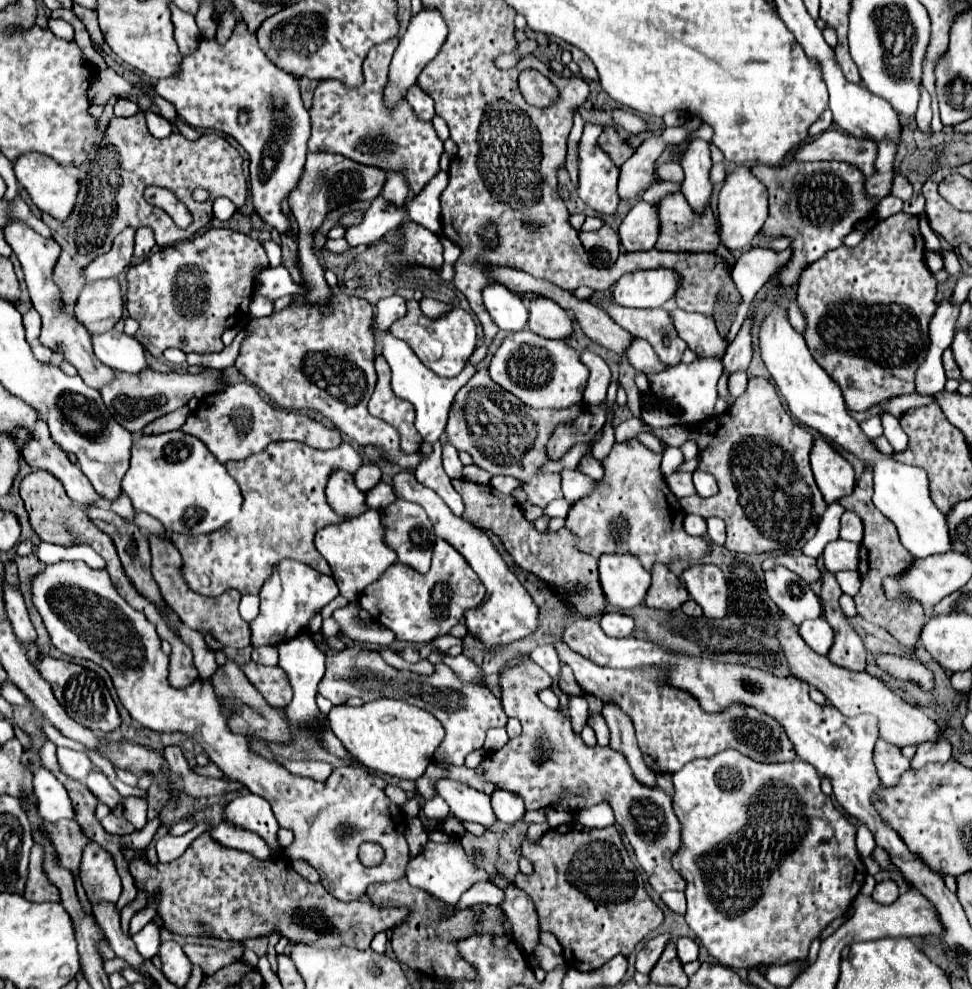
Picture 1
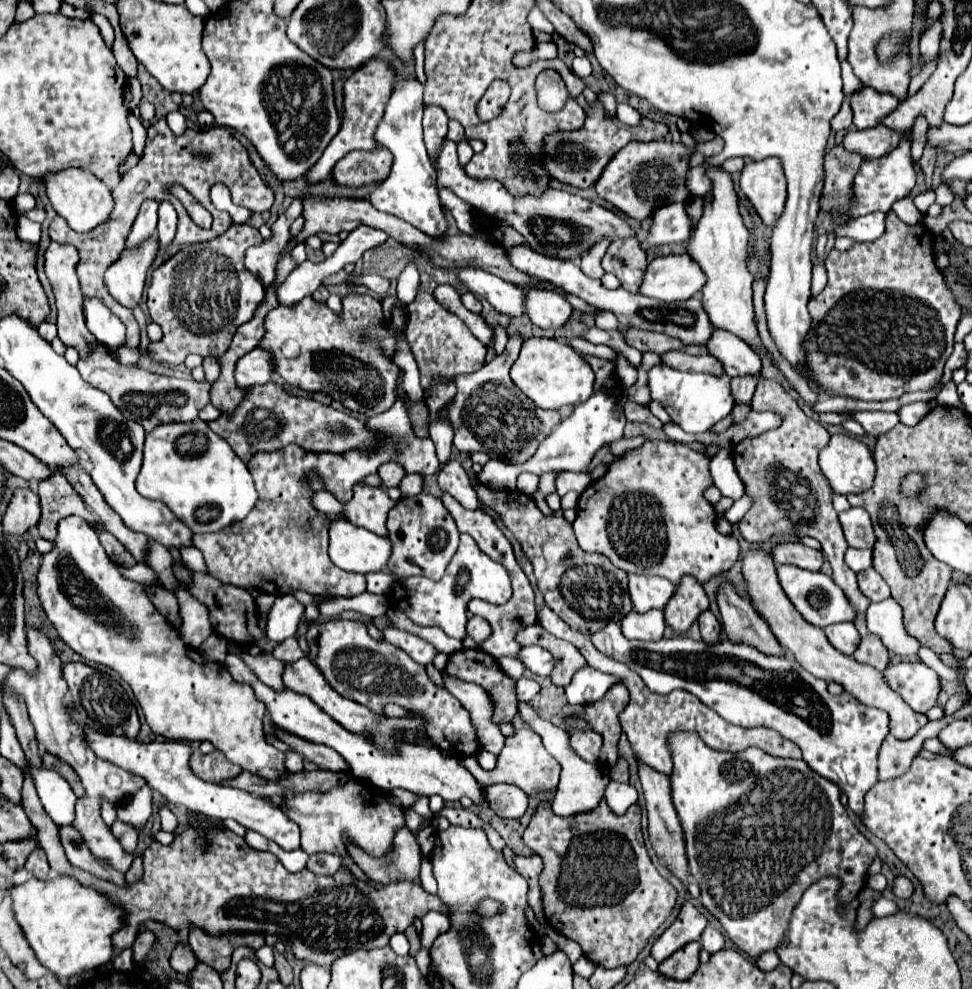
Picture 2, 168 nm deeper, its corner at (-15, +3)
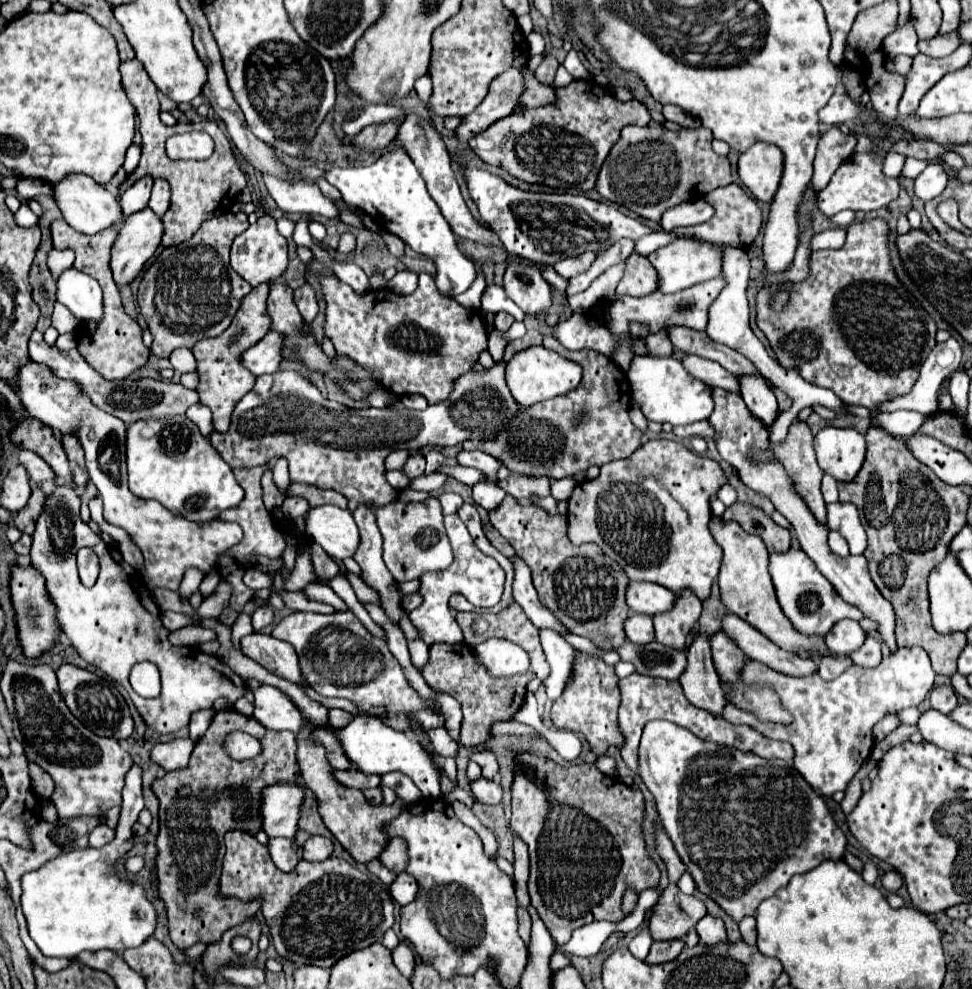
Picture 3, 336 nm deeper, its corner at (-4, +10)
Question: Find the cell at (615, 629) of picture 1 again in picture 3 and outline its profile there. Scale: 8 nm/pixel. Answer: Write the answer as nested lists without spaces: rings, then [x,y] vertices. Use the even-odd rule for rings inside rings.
[[[632,613],[624,621],[624,633],[630,641],[644,645],[654,639],[654,627],[652,627],[652,617],[642,615],[642,613]]]

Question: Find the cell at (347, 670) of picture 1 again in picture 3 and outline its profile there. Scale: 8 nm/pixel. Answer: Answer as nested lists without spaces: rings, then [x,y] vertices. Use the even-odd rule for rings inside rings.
[[[352,611],[322,615],[322,613],[292,613],[276,623],[272,637],[288,641],[298,657],[304,679],[322,697],[344,697],[358,705],[362,713],[412,713],[432,711],[418,691],[408,683],[408,677],[396,657],[392,657],[384,639],[378,639],[358,621]]]

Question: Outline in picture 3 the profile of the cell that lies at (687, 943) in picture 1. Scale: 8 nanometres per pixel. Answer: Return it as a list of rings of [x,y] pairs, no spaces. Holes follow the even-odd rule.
[[[710,915],[702,917],[698,921],[698,925],[696,925],[696,931],[700,935],[700,941],[704,945],[708,945],[708,947],[712,947],[712,945],[716,945],[720,941],[726,941],[724,923],[720,919],[716,919],[716,917],[710,917]]]

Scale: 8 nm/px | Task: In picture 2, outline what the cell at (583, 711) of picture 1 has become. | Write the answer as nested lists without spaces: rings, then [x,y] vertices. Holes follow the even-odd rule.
[[[591,666],[579,668],[571,682],[565,686],[565,698],[569,704],[589,704],[599,700],[613,684],[619,684],[619,676],[607,676]]]

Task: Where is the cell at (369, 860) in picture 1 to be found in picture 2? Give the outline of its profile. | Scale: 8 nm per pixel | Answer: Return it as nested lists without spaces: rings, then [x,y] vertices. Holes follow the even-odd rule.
[[[399,828],[395,832],[393,848],[381,858],[375,858],[363,852],[357,844],[347,844],[349,854],[355,864],[373,880],[381,884],[389,884],[395,880],[409,880],[419,882],[419,864],[421,864],[421,850],[411,830]]]

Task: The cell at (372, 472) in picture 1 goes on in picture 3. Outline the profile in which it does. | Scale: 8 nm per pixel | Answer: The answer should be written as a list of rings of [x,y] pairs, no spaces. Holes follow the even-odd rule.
[[[392,451],[388,457],[386,457],[386,461],[384,461],[384,465],[386,465],[386,471],[390,471],[390,469],[402,469],[404,467],[404,463],[406,463],[406,459],[408,459],[408,451]]]

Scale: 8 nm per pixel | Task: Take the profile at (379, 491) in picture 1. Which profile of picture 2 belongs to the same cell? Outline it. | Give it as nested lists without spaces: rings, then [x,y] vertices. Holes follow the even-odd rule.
[[[405,474],[399,488],[401,488],[403,496],[417,496],[423,490],[423,476],[421,474]]]

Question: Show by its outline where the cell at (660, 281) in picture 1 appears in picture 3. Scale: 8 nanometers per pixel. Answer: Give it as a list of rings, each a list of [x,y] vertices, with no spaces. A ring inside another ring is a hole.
[[[678,239],[666,247],[656,249],[648,255],[648,261],[658,273],[658,291],[660,293],[676,293],[680,289],[688,289],[700,281],[708,281],[718,277],[720,273],[720,247],[704,241],[688,241]]]

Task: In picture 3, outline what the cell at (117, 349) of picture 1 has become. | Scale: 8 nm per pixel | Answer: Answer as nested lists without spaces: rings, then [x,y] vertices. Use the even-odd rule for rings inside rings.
[[[68,269],[60,275],[58,283],[58,301],[70,309],[70,313],[78,321],[94,321],[102,319],[102,289],[96,279],[80,273],[76,269]]]

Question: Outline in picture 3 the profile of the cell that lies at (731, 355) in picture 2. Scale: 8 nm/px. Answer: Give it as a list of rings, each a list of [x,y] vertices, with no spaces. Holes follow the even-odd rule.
[[[756,373],[756,375],[740,375],[738,381],[740,381],[740,395],[750,413],[762,419],[766,425],[772,425],[778,415],[778,403],[766,379],[760,373]]]

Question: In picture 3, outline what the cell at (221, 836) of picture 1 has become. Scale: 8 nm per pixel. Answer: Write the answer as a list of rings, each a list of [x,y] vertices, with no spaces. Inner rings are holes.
[[[270,837],[268,839],[268,851],[272,855],[272,861],[276,863],[278,869],[282,871],[292,871],[300,859],[300,845],[292,839],[284,837]]]

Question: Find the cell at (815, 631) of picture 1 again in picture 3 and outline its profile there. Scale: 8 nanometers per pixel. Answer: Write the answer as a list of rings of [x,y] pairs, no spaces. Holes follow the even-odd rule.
[[[842,619],[838,621],[828,633],[826,633],[826,645],[832,651],[832,655],[850,655],[864,643],[866,633],[862,631],[858,621]]]

